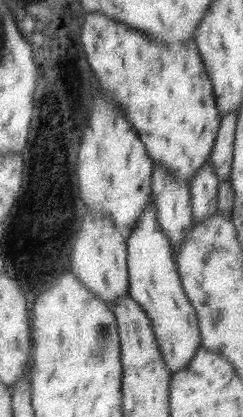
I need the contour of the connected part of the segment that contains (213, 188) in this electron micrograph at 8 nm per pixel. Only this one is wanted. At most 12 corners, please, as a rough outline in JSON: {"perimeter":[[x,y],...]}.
{"perimeter":[[208,159],[190,181],[192,219],[217,211],[218,176]]}

